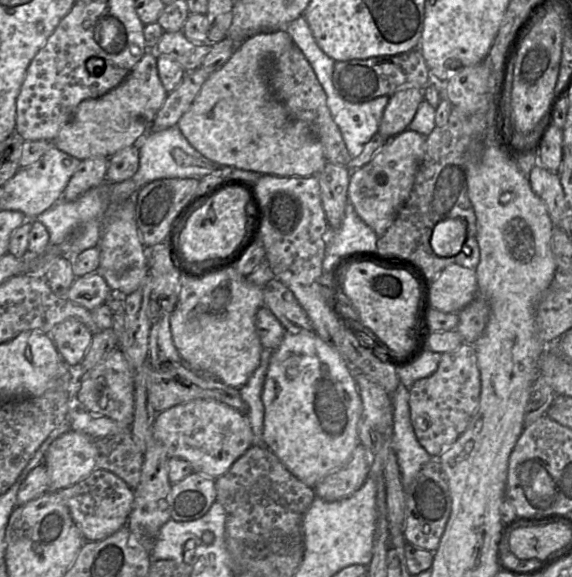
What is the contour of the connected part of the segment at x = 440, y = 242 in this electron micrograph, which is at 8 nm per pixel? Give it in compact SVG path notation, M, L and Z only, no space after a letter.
M461 217L446 218L439 221L431 239L434 252L441 257L455 256L466 241L467 223Z

